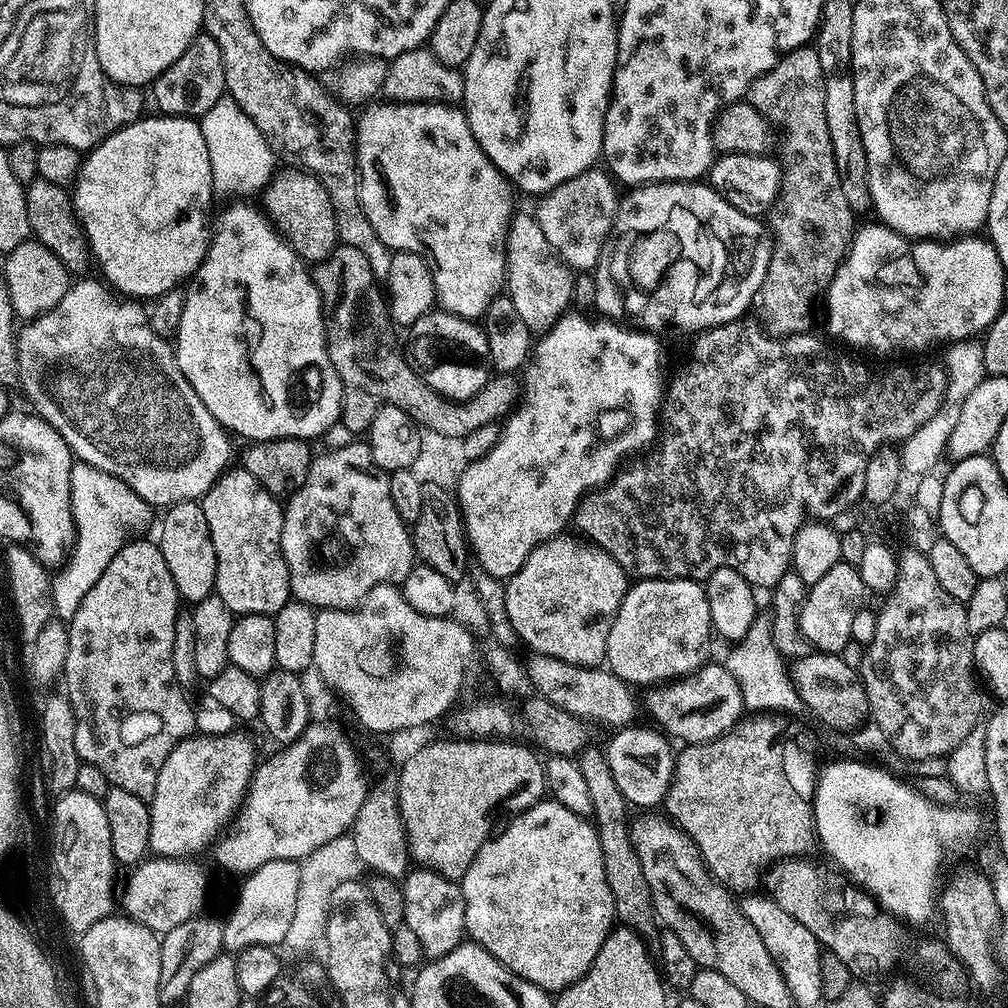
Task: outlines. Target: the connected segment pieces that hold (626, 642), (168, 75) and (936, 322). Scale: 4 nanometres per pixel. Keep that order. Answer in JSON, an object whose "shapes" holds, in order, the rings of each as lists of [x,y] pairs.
{"shapes":[[[[637,579],[629,587],[620,603],[618,614],[610,626],[604,659],[606,667],[631,686],[648,684],[659,686],[697,672],[703,668],[708,656],[708,643],[714,639],[710,603],[705,585],[695,580],[642,580]]],[[[206,34],[195,36],[182,50],[182,55],[175,62],[170,62],[166,70],[150,85],[152,96],[161,113],[166,116],[186,116],[199,118],[214,106],[226,94],[226,70],[222,62],[222,50],[218,50],[218,42]]],[[[879,222],[868,224],[865,228],[857,227],[848,253],[826,289],[831,339],[841,340],[852,348],[869,348],[872,352],[920,352],[935,344],[947,345],[987,333],[988,327],[1006,308],[1006,271],[994,245],[980,238],[976,234],[964,234],[945,240],[918,240],[903,236]]]]}

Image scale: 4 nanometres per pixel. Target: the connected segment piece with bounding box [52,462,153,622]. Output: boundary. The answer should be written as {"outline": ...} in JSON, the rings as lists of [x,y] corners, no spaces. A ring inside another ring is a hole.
{"outline":[[[83,462],[72,465],[70,502],[76,534],[70,545],[68,565],[66,560],[59,569],[61,572],[52,576],[52,610],[55,619],[61,622],[72,620],[74,614],[78,614],[78,606],[82,606],[82,598],[86,598],[90,586],[102,578],[102,570],[110,566],[110,558],[114,558],[114,554],[118,554],[120,547],[126,543],[130,534],[128,530],[142,527],[153,512],[141,496],[126,486],[126,482]]]}

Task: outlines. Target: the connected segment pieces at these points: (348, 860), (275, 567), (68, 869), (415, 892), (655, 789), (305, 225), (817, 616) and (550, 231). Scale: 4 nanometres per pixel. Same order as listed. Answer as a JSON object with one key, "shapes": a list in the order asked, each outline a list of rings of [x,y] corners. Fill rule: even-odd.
{"shapes":[[[[345,834],[318,846],[318,850],[305,856],[299,863],[301,882],[298,885],[298,902],[295,903],[294,918],[291,919],[290,930],[286,933],[283,947],[304,956],[300,958],[307,958],[312,962],[322,962],[326,958],[326,926],[328,925],[330,898],[334,894],[334,889],[342,886],[342,882],[357,879],[361,875],[359,872],[362,872],[362,865],[358,858],[358,846],[354,846],[351,835]]],[[[243,466],[233,467],[223,472],[216,484],[199,501],[206,514],[206,526],[210,526],[210,538],[214,542],[216,555],[216,591],[215,595],[226,602],[226,606],[236,616],[262,614],[275,617],[282,606],[290,599],[292,587],[288,581],[288,567],[282,554],[282,522],[284,510],[281,501],[266,491]]],[[[75,790],[65,792],[59,797],[60,800],[50,808],[50,830],[57,836],[56,862],[59,865],[60,875],[67,881],[67,892],[63,896],[63,912],[68,921],[76,928],[94,926],[102,918],[113,915],[112,887],[116,884],[116,871],[118,865],[114,858],[114,850],[110,850],[110,822],[106,822],[106,810],[101,800],[90,798],[90,794]]],[[[417,867],[403,877],[402,887],[405,896],[404,923],[410,930],[414,930],[418,942],[422,942],[425,957],[450,954],[450,950],[457,948],[466,936],[466,902],[459,883],[428,868]]],[[[623,727],[611,733],[612,741],[606,744],[608,762],[614,781],[628,804],[637,804],[640,810],[652,810],[655,804],[656,807],[663,805],[664,795],[672,784],[674,748],[667,744],[669,741],[659,731],[636,727]]],[[[303,170],[281,171],[272,177],[268,187],[262,193],[263,207],[267,215],[277,224],[294,251],[305,262],[323,262],[332,255],[338,246],[336,219],[330,194],[317,176]]],[[[835,564],[818,582],[808,589],[808,597],[800,608],[800,629],[817,652],[843,653],[843,648],[852,640],[856,628],[856,615],[860,603],[866,597],[866,589],[855,564]]],[[[593,166],[582,174],[554,186],[554,190],[539,197],[534,215],[546,242],[560,255],[561,260],[573,270],[592,270],[604,252],[604,243],[609,243],[620,211],[621,193],[616,193],[618,184],[603,167]]]]}

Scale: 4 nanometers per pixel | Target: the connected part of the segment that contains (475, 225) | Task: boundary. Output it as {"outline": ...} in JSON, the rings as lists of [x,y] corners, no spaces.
{"outline":[[[372,102],[354,120],[360,201],[370,226],[387,248],[427,258],[433,269],[436,299],[445,312],[479,321],[506,284],[506,234],[514,215],[513,185],[478,146],[459,107],[450,104]]]}

